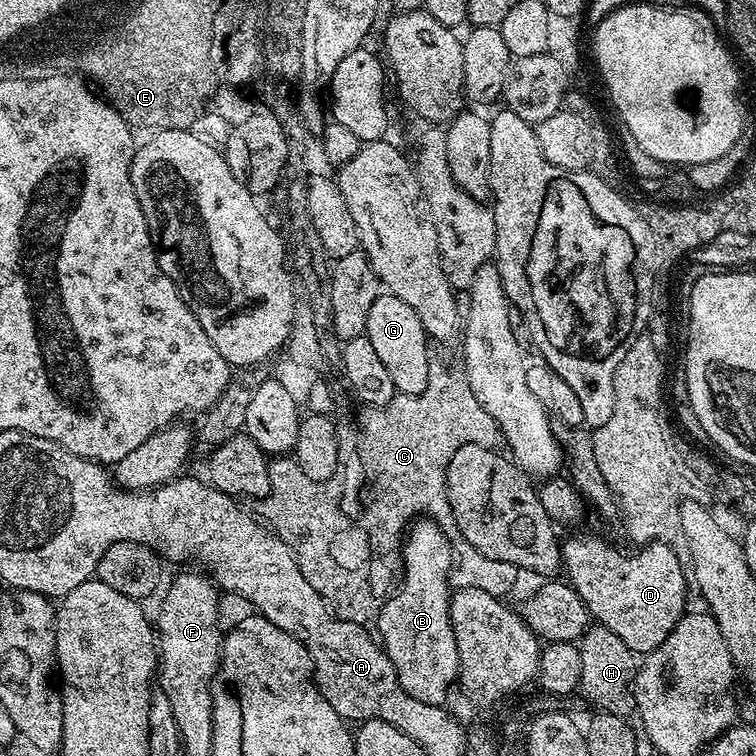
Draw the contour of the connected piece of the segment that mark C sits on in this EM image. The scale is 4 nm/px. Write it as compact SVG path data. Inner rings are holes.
M433 358L430 382L426 382L422 394L397 394L386 406L369 407L360 420L360 428L341 423L338 431L342 467L326 482L316 484L304 477L291 455L269 459L270 492L263 501L268 511L267 523L271 531L292 548L306 582L318 590L320 597L328 601L332 611L343 620L368 626L378 619L385 597L393 591L401 575L402 545L413 521L427 518L445 530L453 527L452 507L448 501L450 458L467 444L496 448L501 443L500 427L486 414L478 398L474 398L467 379L456 372L451 372L439 358Z

